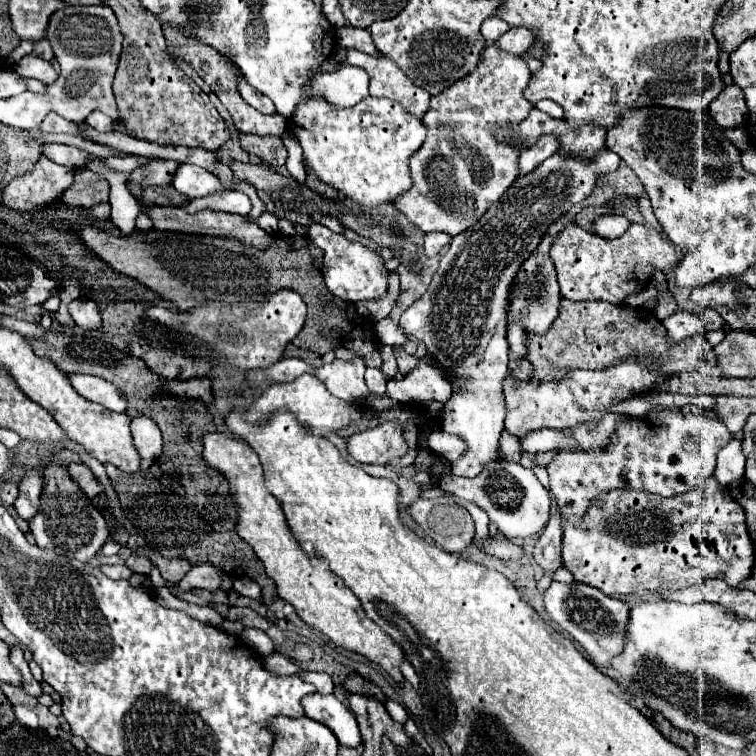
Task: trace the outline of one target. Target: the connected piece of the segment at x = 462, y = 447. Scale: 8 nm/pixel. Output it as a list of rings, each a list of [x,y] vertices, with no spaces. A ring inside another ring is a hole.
[[[444,430],[428,432],[426,444],[428,444],[430,450],[444,456],[449,462],[454,462],[466,452],[466,444],[460,438],[454,438],[454,436],[446,434]]]

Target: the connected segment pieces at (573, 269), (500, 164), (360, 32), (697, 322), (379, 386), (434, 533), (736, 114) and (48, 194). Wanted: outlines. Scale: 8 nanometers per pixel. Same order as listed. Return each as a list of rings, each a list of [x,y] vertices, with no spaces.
[[[630,222],[628,230],[614,238],[600,238],[590,234],[576,224],[566,224],[550,246],[550,256],[556,264],[560,294],[570,300],[608,300],[612,304],[624,304],[628,296],[638,294],[652,280],[656,270],[672,270],[684,256],[686,250],[666,240],[662,232],[650,224]]]
[[[534,42],[524,54],[510,54],[496,44],[490,44],[486,48],[486,58],[482,64],[476,66],[466,78],[456,80],[452,86],[442,90],[440,94],[432,96],[428,112],[422,116],[422,120],[428,126],[428,138],[422,144],[422,150],[410,158],[410,170],[414,178],[414,186],[398,198],[394,204],[412,224],[416,224],[422,232],[444,232],[450,236],[456,236],[470,228],[474,222],[480,220],[480,216],[508,190],[508,186],[518,176],[518,154],[520,148],[498,142],[494,138],[496,126],[502,128],[514,128],[520,120],[524,120],[530,110],[534,108],[530,100],[524,98],[524,90],[530,80],[530,68],[526,64],[526,58],[542,58],[544,56],[544,44]]]
[[[346,24],[336,30],[336,36],[338,36],[338,44],[344,48],[358,48],[360,52],[366,52],[372,56],[378,54],[378,50],[370,38],[370,32],[364,28],[354,28],[354,26]]]
[[[674,312],[662,324],[666,326],[668,338],[672,342],[682,342],[682,340],[686,340],[686,338],[690,338],[694,334],[706,332],[704,326],[702,326],[702,320],[692,312]]]
[[[366,368],[365,382],[369,391],[374,394],[384,394],[386,392],[386,378],[380,368]]]
[[[446,496],[416,500],[410,514],[422,526],[424,536],[446,552],[462,552],[472,544],[474,520],[470,512]]]
[[[734,82],[726,84],[718,98],[710,104],[710,114],[722,128],[738,128],[746,124],[746,102],[742,98],[742,90],[734,86]]]
[[[42,156],[34,172],[12,180],[4,188],[2,204],[18,212],[40,210],[62,196],[62,192],[72,184],[72,176],[72,168],[54,164]]]

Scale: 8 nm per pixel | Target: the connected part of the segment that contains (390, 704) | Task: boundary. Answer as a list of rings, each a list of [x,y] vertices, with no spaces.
[[[386,700],[384,706],[386,706],[386,710],[388,710],[388,714],[390,714],[390,718],[392,718],[394,722],[404,724],[404,722],[408,720],[408,714],[406,714],[405,708],[402,708],[398,702],[394,702],[394,700]]]

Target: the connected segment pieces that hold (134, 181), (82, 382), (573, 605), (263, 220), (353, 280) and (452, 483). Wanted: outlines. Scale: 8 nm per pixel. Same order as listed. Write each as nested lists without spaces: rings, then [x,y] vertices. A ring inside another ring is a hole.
[[[150,158],[150,162],[144,168],[134,170],[136,176],[130,176],[130,188],[132,194],[138,196],[144,186],[160,186],[160,184],[170,184],[174,178],[174,172],[178,170],[180,162],[174,160],[162,160],[162,158]]]
[[[70,374],[72,386],[82,394],[84,398],[102,404],[104,408],[112,412],[126,412],[128,410],[128,398],[126,394],[112,382],[98,378],[98,376],[86,376],[86,374]]]
[[[552,582],[544,594],[544,608],[548,616],[562,628],[566,630],[588,654],[590,658],[600,666],[608,668],[608,662],[618,650],[622,650],[624,642],[624,630],[626,630],[626,618],[628,618],[628,606],[616,598],[610,598],[602,594],[600,590],[586,586],[582,582]]]
[[[268,212],[264,213],[259,218],[252,218],[250,215],[246,216],[248,220],[257,223],[262,229],[264,229],[268,233],[276,233],[278,232],[278,222],[279,218]]]
[[[312,224],[308,228],[308,234],[310,234],[310,240],[318,248],[324,250],[324,268],[322,268],[322,272],[324,272],[326,286],[334,296],[351,303],[370,299],[378,300],[378,298],[386,296],[390,270],[386,268],[384,258],[376,250],[372,250],[368,246],[362,246],[358,242],[350,242],[342,234],[336,234],[336,232],[328,230],[322,224]]]
[[[506,460],[490,462],[490,466],[486,466],[486,470],[482,470],[482,474],[476,478],[446,476],[440,480],[440,488],[480,506],[490,516],[490,522],[494,522],[498,530],[510,540],[512,538],[524,540],[526,536],[536,536],[538,532],[544,530],[548,522],[550,498],[546,488],[538,482],[532,470],[514,462]]]

